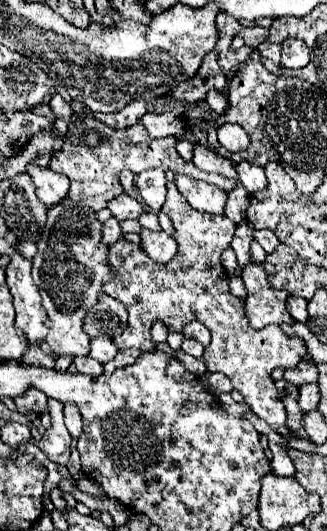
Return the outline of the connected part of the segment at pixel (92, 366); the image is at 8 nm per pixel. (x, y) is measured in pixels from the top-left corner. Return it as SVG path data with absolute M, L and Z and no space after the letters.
M86 356L86 358L76 358L74 364L76 364L76 370L78 370L80 374L92 374L92 376L102 374L102 364L98 364L96 360L92 360L90 356Z

